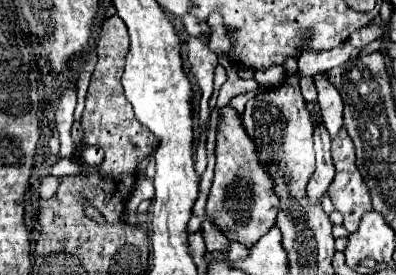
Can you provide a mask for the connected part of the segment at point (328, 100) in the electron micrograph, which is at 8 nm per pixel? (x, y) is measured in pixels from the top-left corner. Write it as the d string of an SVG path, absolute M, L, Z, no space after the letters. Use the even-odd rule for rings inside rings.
M322 73L314 75L314 81L318 87L318 105L320 105L320 115L322 115L324 127L330 133L330 137L338 137L338 133L344 125L342 97L338 95L338 91L334 87L330 87L328 79Z

